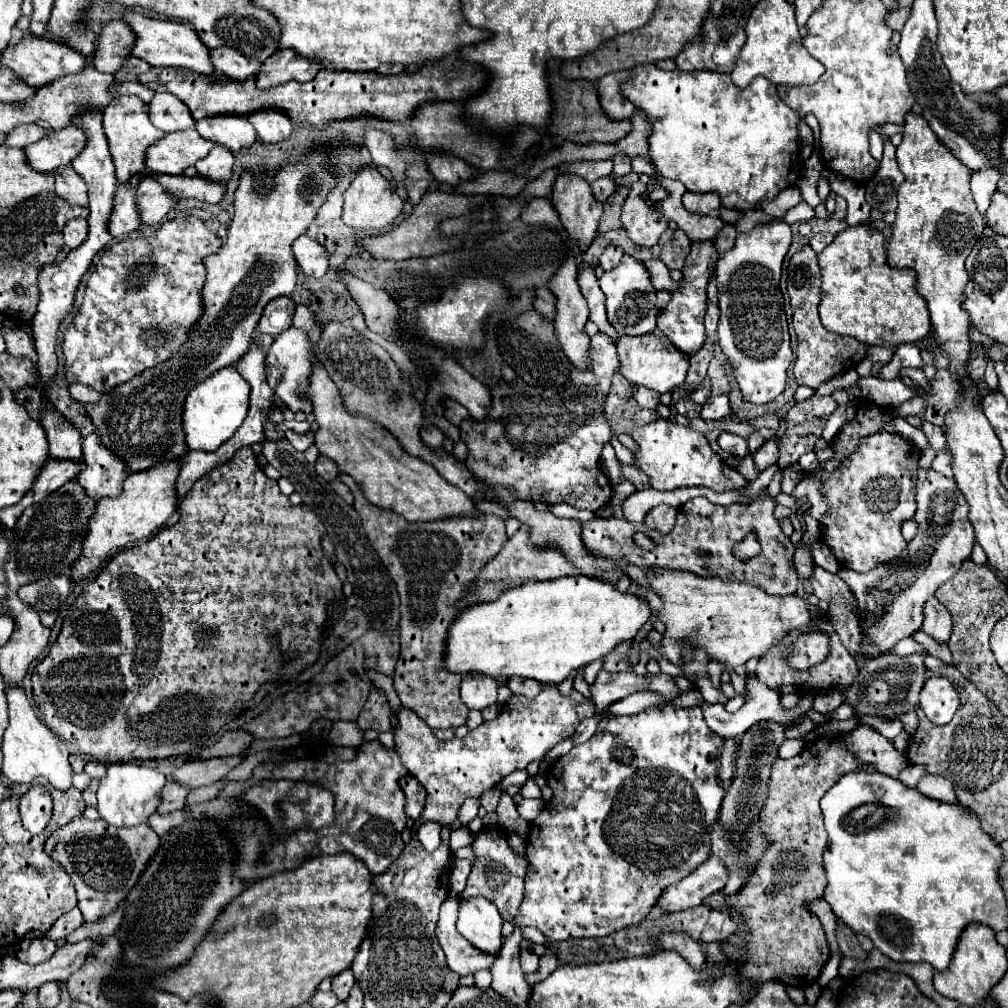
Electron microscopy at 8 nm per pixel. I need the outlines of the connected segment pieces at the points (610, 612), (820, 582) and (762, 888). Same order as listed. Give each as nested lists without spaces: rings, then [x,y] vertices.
[[[575,575],[549,581],[527,581],[521,587],[503,591],[497,601],[471,605],[457,617],[449,629],[447,639],[447,669],[453,673],[479,671],[483,675],[491,675],[493,679],[519,675],[557,685],[565,681],[573,671],[597,659],[605,659],[617,645],[633,641],[649,617],[651,607],[647,601],[643,601],[643,597],[629,591],[621,593],[615,585],[603,581],[601,577]]]
[[[813,567],[813,573],[807,579],[799,579],[801,583],[809,583],[813,587],[813,595],[817,595],[821,601],[831,599],[831,593],[847,593],[847,597],[851,595],[851,591],[847,589],[847,585],[833,573],[827,573],[823,567]]]
[[[817,737],[805,743],[805,749],[791,757],[775,761],[771,769],[769,797],[759,817],[759,827],[769,839],[761,861],[757,863],[747,885],[731,895],[723,897],[715,893],[705,899],[711,909],[739,909],[745,915],[747,931],[731,935],[730,943],[747,949],[748,961],[738,972],[744,990],[759,987],[767,981],[779,981],[789,987],[811,987],[829,961],[829,947],[817,915],[807,907],[823,897],[827,887],[827,875],[823,867],[823,851],[829,843],[823,827],[823,813],[819,799],[823,793],[845,773],[869,771],[875,773],[873,763],[861,763],[847,747],[847,737]]]

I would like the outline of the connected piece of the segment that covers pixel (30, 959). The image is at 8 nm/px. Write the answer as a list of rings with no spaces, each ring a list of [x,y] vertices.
[[[43,937],[41,939],[33,939],[29,949],[25,951],[25,959],[21,959],[21,961],[27,961],[29,965],[39,965],[43,961],[49,961],[53,957],[55,949],[57,947],[55,947],[53,941],[47,941]]]

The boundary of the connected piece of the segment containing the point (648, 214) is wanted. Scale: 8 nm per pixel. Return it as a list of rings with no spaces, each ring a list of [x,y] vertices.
[[[643,181],[631,185],[631,191],[623,205],[621,223],[629,239],[643,247],[653,247],[669,227],[663,213],[655,211],[651,201],[647,201],[647,185]]]

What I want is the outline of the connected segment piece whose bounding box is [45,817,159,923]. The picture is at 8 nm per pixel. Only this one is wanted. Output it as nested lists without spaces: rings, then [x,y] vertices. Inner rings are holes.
[[[77,817],[65,827],[59,827],[45,841],[45,853],[51,855],[55,861],[63,863],[65,871],[73,879],[71,883],[75,885],[77,901],[79,901],[77,907],[81,909],[83,919],[87,923],[95,923],[119,907],[121,899],[129,893],[129,889],[139,879],[139,873],[143,871],[143,865],[147,865],[147,861],[151,859],[151,853],[155,851],[155,847],[159,847],[159,837],[147,823],[133,827],[129,833],[127,831],[123,833],[123,829],[117,829],[115,835],[111,835],[109,825],[103,819],[89,821],[85,817]],[[75,853],[79,855],[85,853],[85,857],[79,857],[79,859],[87,859],[87,861],[73,863],[77,859]]]

